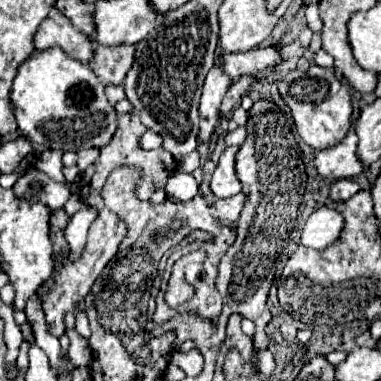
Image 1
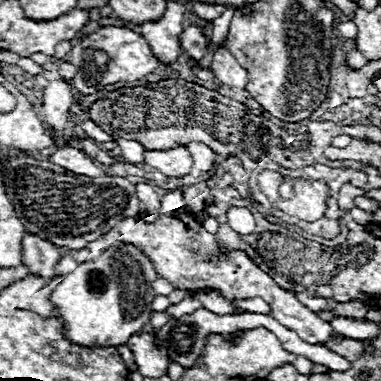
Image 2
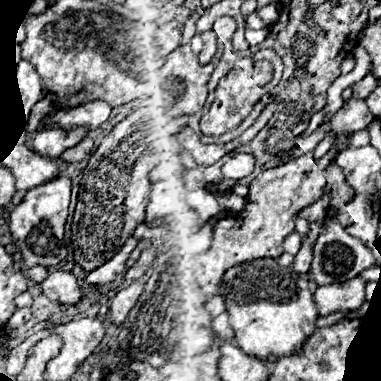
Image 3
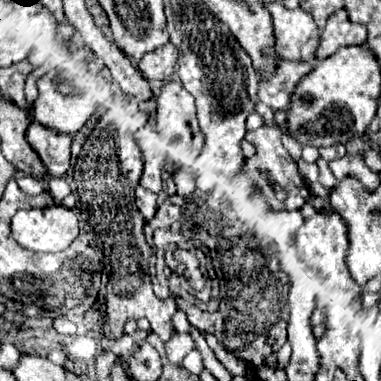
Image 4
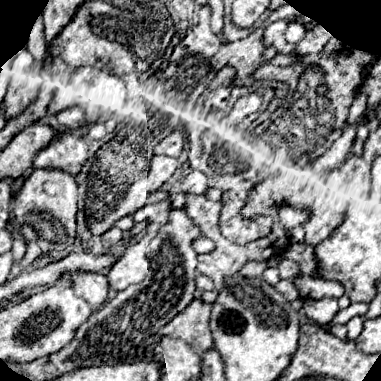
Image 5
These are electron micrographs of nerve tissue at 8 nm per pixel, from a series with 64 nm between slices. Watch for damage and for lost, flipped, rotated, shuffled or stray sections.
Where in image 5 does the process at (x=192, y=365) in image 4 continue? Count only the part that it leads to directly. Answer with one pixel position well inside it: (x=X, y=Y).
(x=293, y=31)

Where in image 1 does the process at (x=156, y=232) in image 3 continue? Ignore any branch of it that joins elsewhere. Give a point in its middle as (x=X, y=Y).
(x=236, y=139)

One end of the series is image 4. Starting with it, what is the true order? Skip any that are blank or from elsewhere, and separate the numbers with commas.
4, 5, 1, 2, 3

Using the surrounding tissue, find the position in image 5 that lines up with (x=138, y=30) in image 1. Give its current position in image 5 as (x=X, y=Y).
(x=151, y=367)

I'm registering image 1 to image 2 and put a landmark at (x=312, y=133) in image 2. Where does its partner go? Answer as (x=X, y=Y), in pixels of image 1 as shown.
(x=252, y=294)

